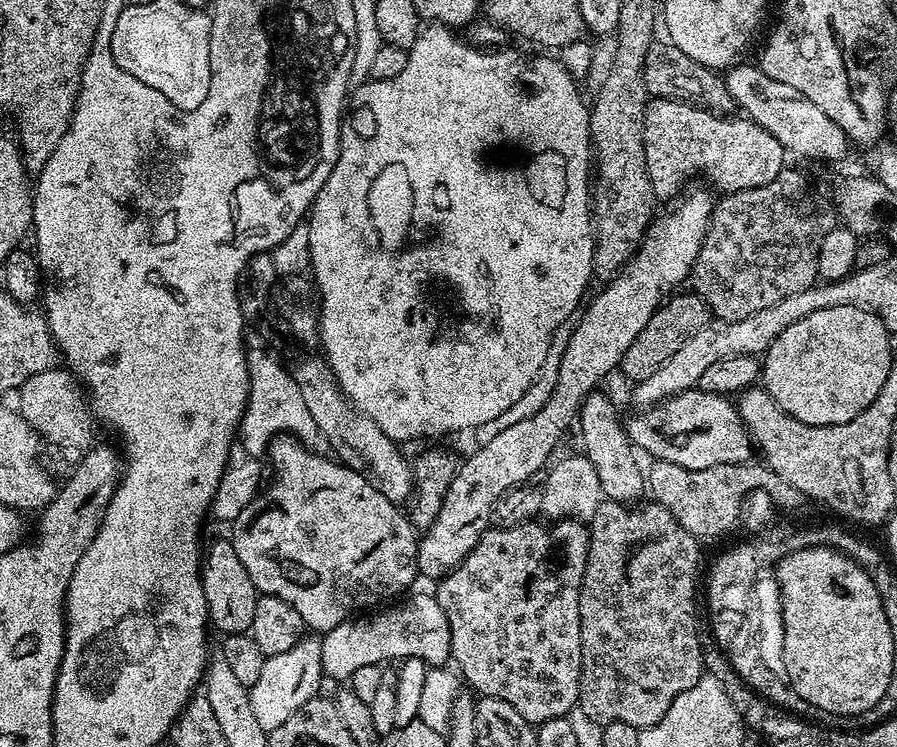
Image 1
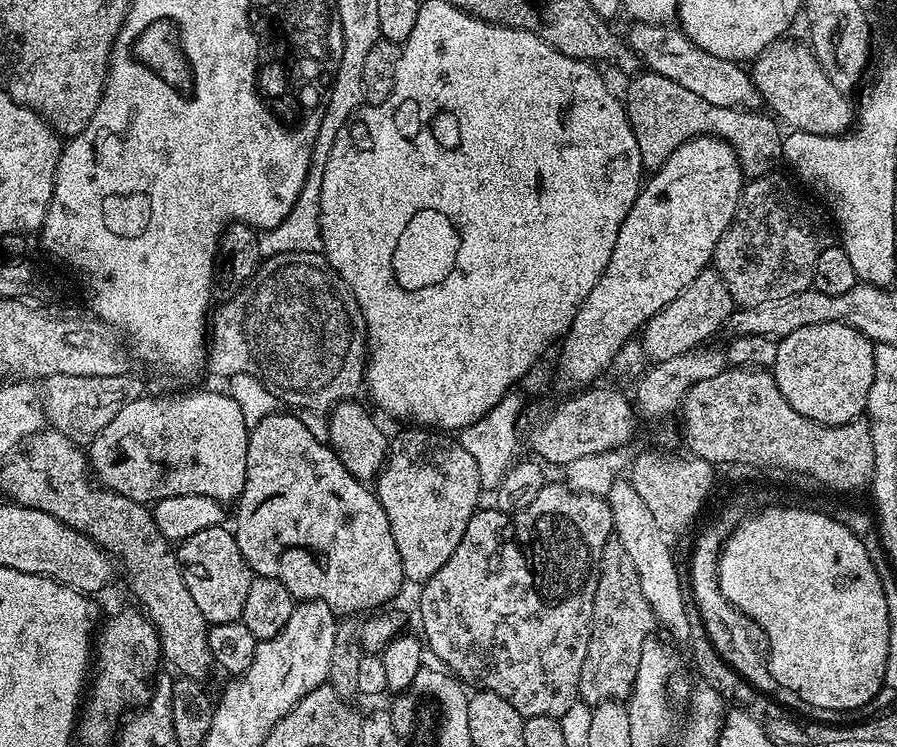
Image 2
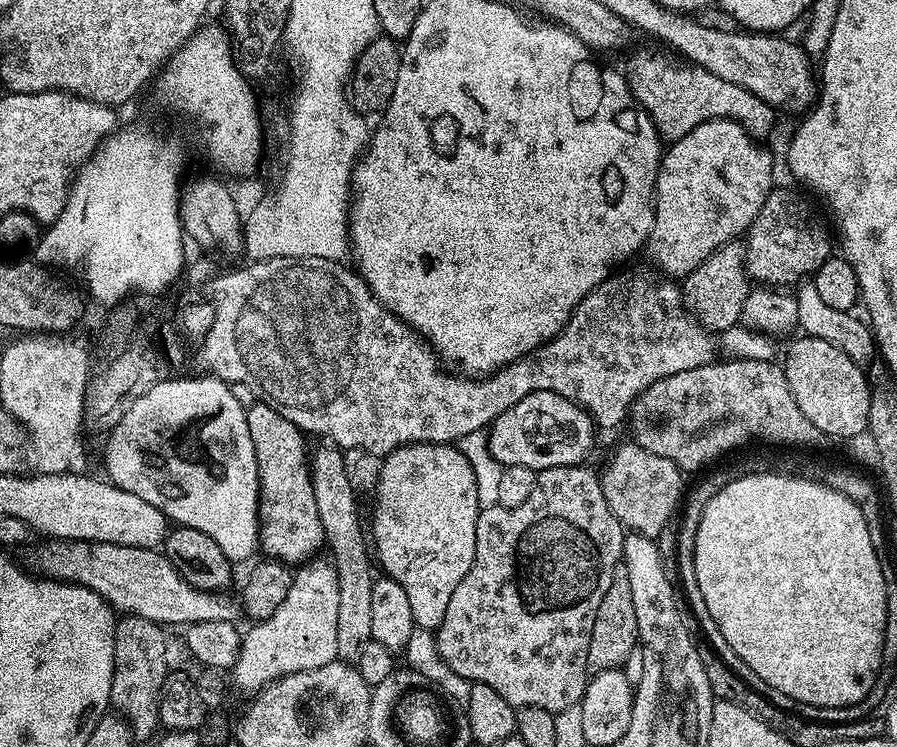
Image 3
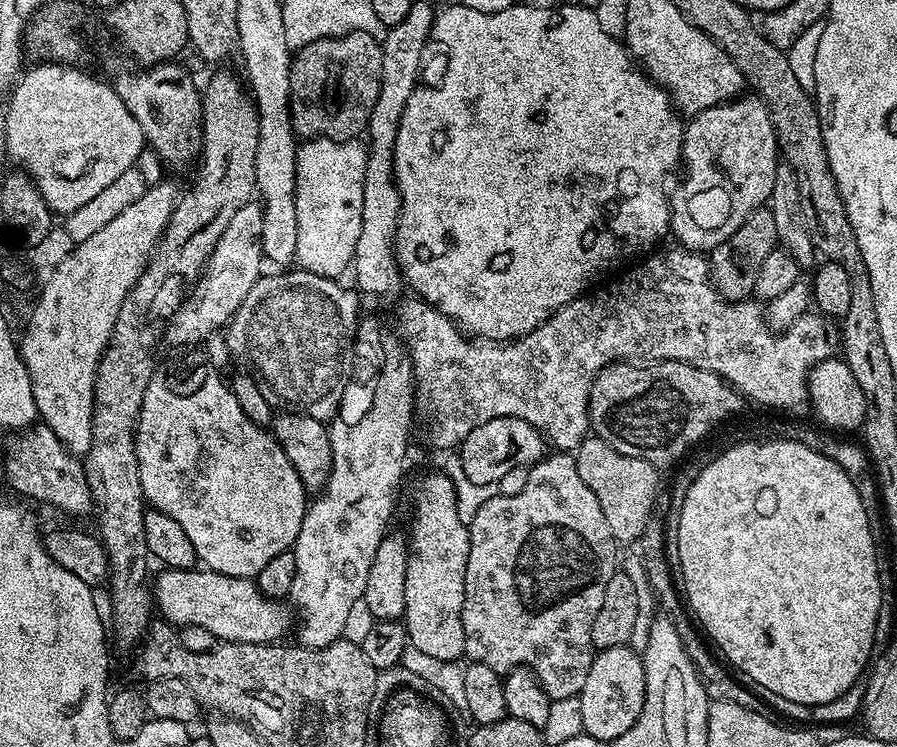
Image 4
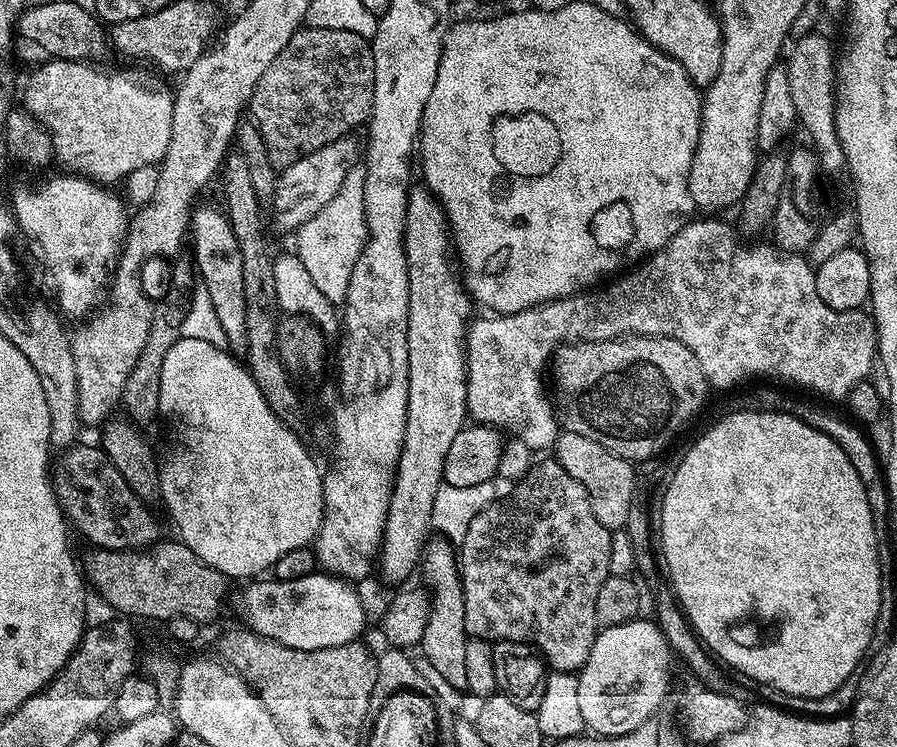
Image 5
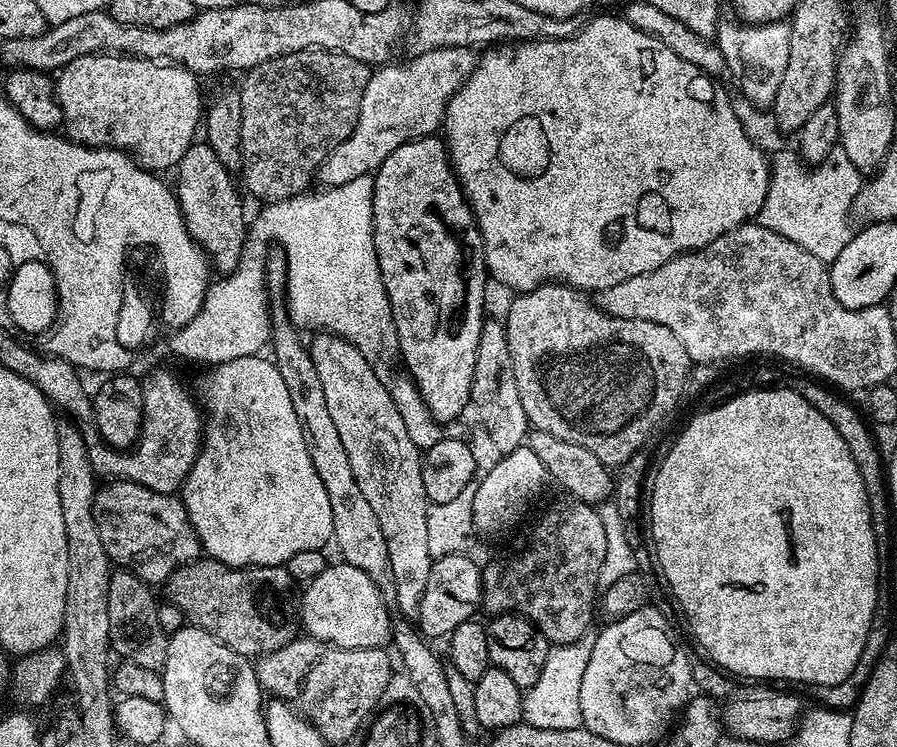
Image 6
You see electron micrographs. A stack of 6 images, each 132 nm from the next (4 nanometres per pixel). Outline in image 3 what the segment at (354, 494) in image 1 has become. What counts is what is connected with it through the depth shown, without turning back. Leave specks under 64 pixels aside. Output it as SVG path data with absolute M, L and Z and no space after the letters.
M263 402L253 403L253 408L247 409L248 413L248 425L250 426L250 442L254 442L254 454L258 458L258 476L260 478L260 546L259 551L263 553L265 557L281 560L283 564L289 566L299 566L315 557L316 552L321 547L325 547L326 541L324 538L324 527L320 521L320 515L318 514L318 506L314 500L314 486L312 485L312 470L310 467L310 447L306 441L305 433L300 431L298 426L294 426L294 422L290 422L290 418L282 418L282 414L278 414L278 410L274 410L268 404Z

